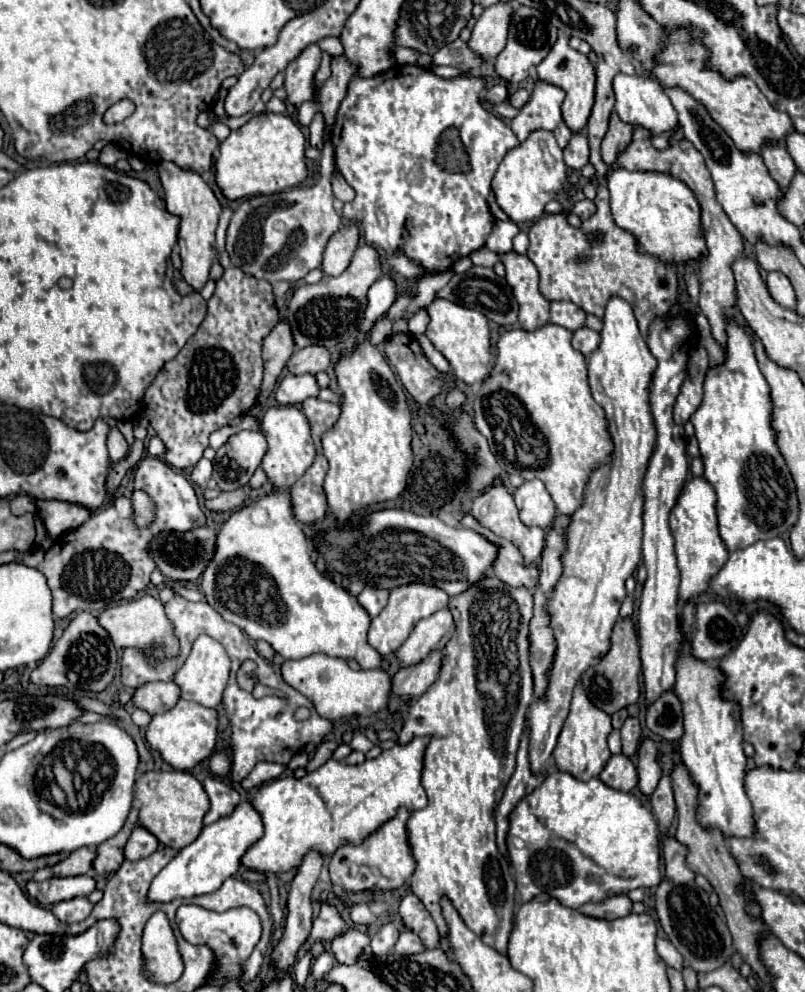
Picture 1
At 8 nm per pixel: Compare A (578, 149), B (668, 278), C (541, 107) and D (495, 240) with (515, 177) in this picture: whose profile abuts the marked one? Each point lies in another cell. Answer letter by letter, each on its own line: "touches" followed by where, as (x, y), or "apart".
A: touches (564, 160)
B: touches (535, 219)
C: touches (534, 130)
D: touches (514, 221)

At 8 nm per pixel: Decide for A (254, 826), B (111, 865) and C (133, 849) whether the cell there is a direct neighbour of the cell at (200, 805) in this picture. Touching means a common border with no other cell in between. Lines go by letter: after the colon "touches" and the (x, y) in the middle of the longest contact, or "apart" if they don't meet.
A: touches (192, 841)
B: touches (139, 808)
C: touches (151, 833)

